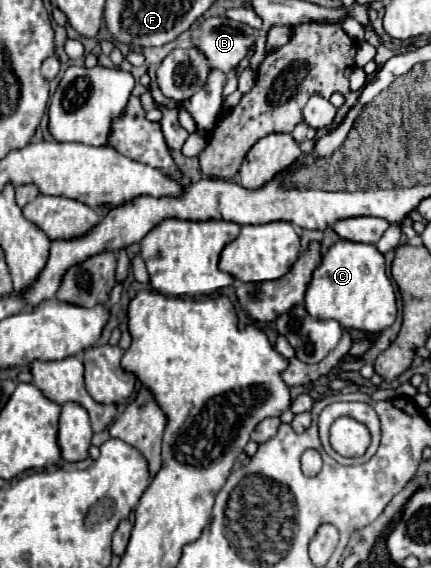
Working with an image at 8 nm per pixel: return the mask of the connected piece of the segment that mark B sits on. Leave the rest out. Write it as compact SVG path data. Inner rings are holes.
M208 17L192 33L192 45L206 55L212 69L228 73L244 59L256 35L258 31L244 23L228 17Z

